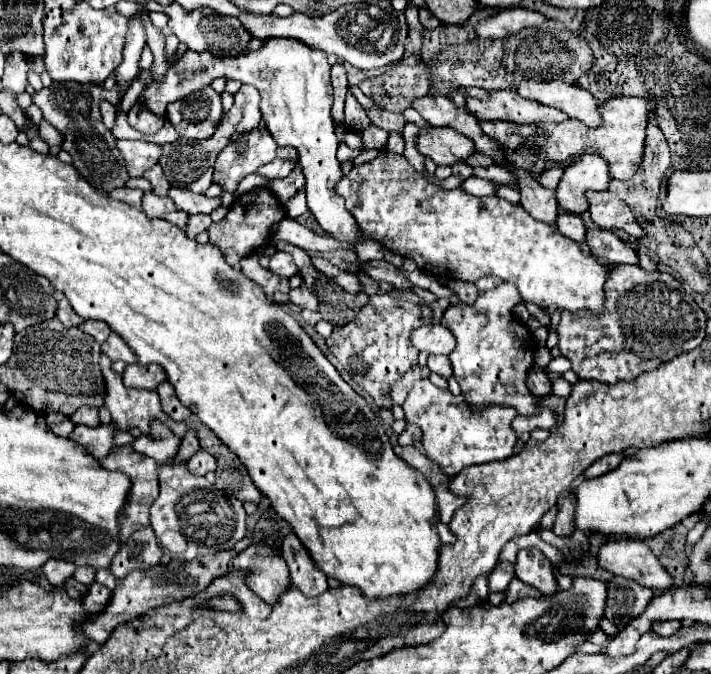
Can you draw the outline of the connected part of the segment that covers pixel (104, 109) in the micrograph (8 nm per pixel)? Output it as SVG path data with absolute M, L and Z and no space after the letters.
M102 102L100 104L100 112L102 112L104 126L110 130L114 126L114 120L116 120L116 106L112 106L110 102Z

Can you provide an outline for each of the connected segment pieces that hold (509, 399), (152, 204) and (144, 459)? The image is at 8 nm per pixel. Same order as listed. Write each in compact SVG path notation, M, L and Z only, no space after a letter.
M504 282L498 288L480 292L474 304L462 302L444 312L442 324L456 336L456 348L450 354L454 378L458 380L466 402L474 408L504 404L516 408L518 414L534 414L534 396L526 388L526 372L534 364L534 338L512 314L514 306L520 302L518 288Z
M144 192L142 210L144 210L150 218L168 220L168 222L176 224L178 228L184 228L186 216L188 216L188 214L176 210L176 208L174 208L174 202L172 202L168 196L156 196L154 192Z
M128 444L128 446L114 446L114 448L110 450L110 454L100 460L100 464L102 464L104 468L108 468L108 470L120 470L120 472L128 474L130 480L132 480L132 488L130 488L130 496L128 496L128 502L130 502L130 504L126 504L126 508L124 508L124 512L122 512L122 518L120 518L120 520L122 520L122 522L120 522L120 524L122 524L122 526L120 526L120 540L126 542L132 532L136 532L138 528L144 528L144 526L150 524L150 506L152 506L152 502L158 498L156 462L154 462L152 458L148 458L148 456L138 454L138 452Z

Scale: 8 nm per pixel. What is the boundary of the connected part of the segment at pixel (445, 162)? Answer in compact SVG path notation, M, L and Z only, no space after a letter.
M450 126L422 128L416 138L420 154L432 158L438 166L452 166L474 152L474 142Z

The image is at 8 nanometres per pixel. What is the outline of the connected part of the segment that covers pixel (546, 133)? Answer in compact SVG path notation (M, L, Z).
M614 98L614 100L606 100L600 104L598 108L600 116L604 118L604 122L598 128L588 128L578 120L564 120L560 124L510 124L510 122L480 122L482 132L494 140L498 140L500 148L510 154L510 170L526 170L530 174L534 172L544 172L550 170L554 166L562 166L566 168L572 158L582 156L584 152L588 154L598 154L608 162L610 168L610 176L616 180L628 180L640 166L642 160L642 152L644 152L644 138L646 138L646 122L648 122L648 114L654 112L654 104L646 102L644 98Z

